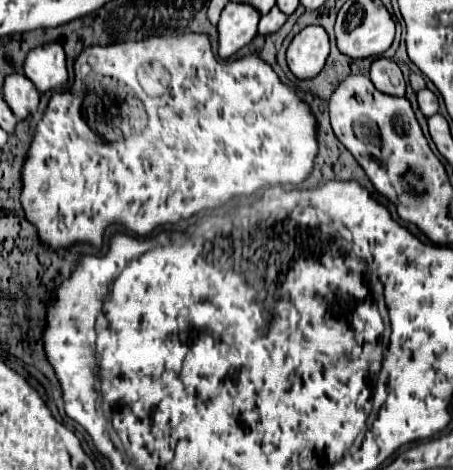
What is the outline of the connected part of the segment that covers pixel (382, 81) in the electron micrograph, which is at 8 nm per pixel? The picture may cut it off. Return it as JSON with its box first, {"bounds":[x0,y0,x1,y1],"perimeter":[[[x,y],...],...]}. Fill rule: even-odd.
{"bounds":[369,58,405,96],"perimeter":[[[377,58],[371,64],[369,78],[377,90],[391,96],[405,96],[405,82],[399,66],[391,58]]]}

